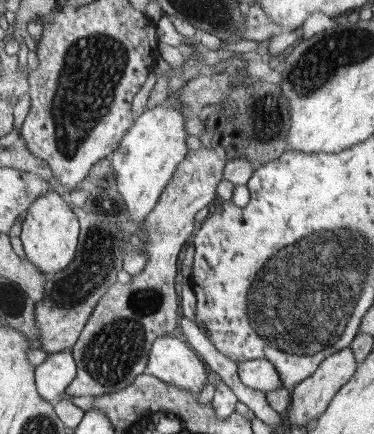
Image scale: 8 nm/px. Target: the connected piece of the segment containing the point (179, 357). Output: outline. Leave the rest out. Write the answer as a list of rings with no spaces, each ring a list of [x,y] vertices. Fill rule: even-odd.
[[[171,336],[160,337],[152,344],[146,373],[190,393],[200,393],[208,381],[206,367],[195,351]]]

